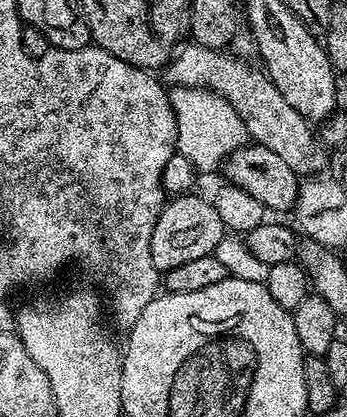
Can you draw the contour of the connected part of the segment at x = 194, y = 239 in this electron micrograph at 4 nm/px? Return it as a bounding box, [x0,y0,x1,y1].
[151,195,225,271]

